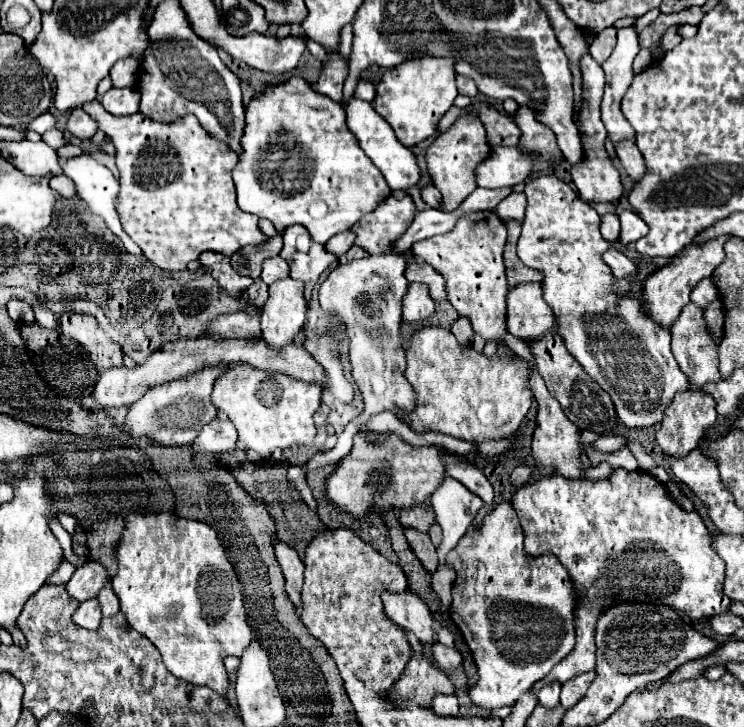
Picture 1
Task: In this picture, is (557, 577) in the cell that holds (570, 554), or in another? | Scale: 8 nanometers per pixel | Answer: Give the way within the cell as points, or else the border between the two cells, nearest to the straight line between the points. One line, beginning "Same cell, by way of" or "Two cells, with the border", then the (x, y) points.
Two cells, with the border (526, 552), (530, 556), (539, 556), (543, 555), (545, 551), (550, 551), (560, 561), (560, 564), (566, 568), (578, 595), (578, 605), (575, 613)

